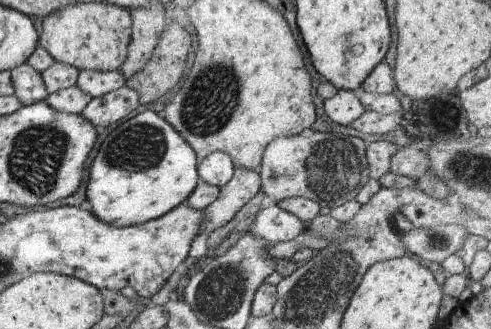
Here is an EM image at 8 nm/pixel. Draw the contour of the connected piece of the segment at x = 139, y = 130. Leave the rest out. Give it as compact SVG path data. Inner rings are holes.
M151 110L143 112L143 114L137 114L125 122L121 122L99 146L99 154L95 156L93 164L91 164L91 172L89 172L89 184L87 184L87 194L86 198L91 203L91 208L93 216L99 218L101 222L105 224L111 224L111 226L118 227L130 227L137 226L138 224L145 224L150 220L155 220L164 214L167 214L170 210L173 210L176 206L185 202L188 196L195 190L197 186L197 180L199 180L198 175L198 160L195 151L187 144L187 141L164 119L164 117Z

